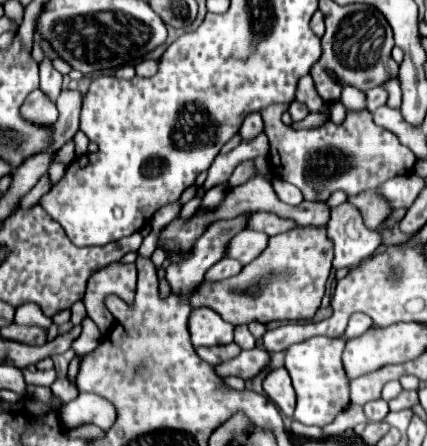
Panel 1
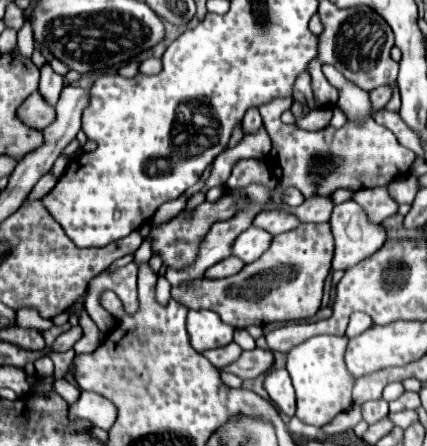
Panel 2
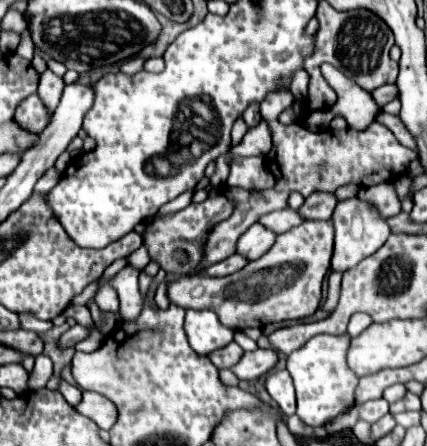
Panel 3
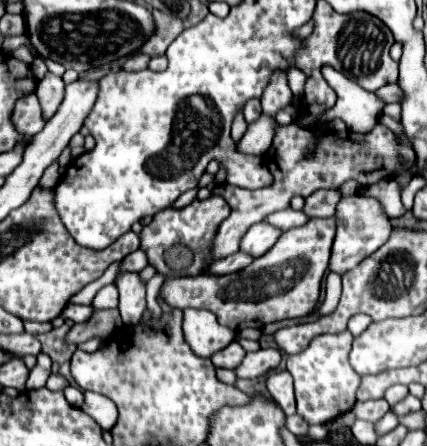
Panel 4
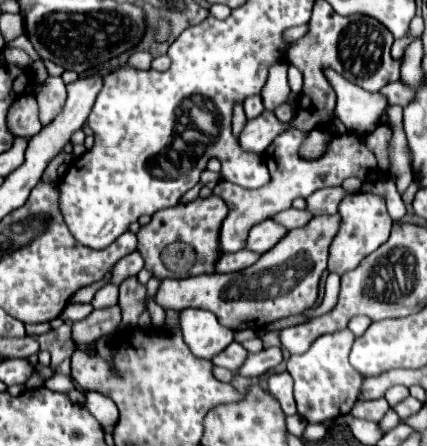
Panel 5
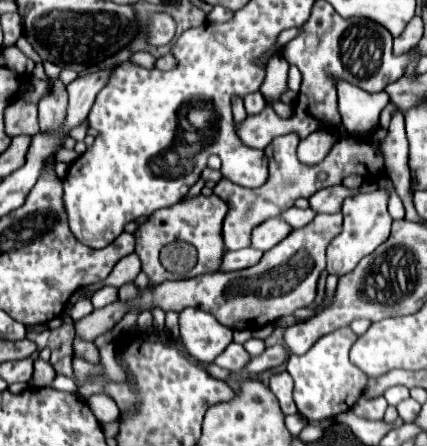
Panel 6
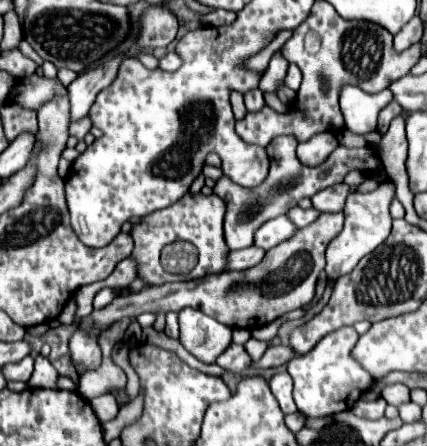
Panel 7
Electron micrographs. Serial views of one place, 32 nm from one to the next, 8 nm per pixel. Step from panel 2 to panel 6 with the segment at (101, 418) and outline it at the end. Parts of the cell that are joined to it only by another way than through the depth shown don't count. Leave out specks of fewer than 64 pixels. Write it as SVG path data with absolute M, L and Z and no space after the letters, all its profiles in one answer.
M92 394L92 396L86 400L86 404L88 404L88 408L92 410L92 414L96 416L96 420L98 420L102 426L108 424L108 422L118 420L118 416L120 416L120 410L118 410L116 402L114 402L110 396L106 396L106 394Z

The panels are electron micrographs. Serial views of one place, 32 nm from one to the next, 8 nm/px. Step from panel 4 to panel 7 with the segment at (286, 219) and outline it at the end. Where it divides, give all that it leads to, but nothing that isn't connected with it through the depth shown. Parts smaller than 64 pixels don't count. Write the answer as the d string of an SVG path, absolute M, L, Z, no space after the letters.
M292 208L290 212L286 212L286 216L296 224L296 228L304 228L304 226L308 226L310 222L314 222L316 218L318 218L318 212L314 210L314 208L310 208L310 210L302 210L302 208Z

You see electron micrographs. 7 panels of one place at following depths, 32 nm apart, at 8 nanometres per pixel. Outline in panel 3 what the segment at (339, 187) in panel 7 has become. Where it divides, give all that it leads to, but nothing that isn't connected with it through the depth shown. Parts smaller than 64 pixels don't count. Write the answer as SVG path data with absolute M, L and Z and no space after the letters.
M316 192L314 196L306 198L306 202L298 208L298 214L304 220L330 220L334 206L336 206L336 196L334 194Z

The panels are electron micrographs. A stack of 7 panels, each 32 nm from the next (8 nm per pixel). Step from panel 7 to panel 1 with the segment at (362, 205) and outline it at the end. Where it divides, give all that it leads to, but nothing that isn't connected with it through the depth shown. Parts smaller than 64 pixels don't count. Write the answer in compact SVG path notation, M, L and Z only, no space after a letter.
M348 202L330 210L326 234L334 244L336 270L360 262L380 246L380 232L368 230L362 224L360 212Z

